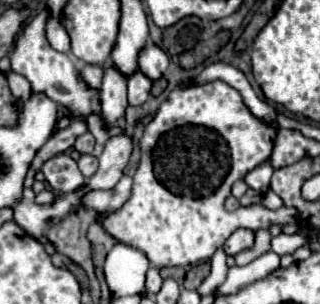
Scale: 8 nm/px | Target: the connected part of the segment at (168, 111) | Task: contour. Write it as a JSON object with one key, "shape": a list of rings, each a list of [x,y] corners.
{"shape":[[[211,81],[203,85],[177,85],[161,103],[155,117],[147,123],[141,139],[141,159],[133,175],[133,189],[129,201],[109,215],[101,215],[99,223],[117,241],[141,249],[155,267],[191,267],[209,261],[211,255],[223,247],[227,237],[239,229],[269,229],[269,225],[297,223],[297,211],[283,205],[277,210],[265,209],[262,204],[229,213],[225,199],[231,195],[235,181],[241,181],[251,169],[271,157],[277,129],[249,113],[243,105],[241,93],[225,81]]]}

